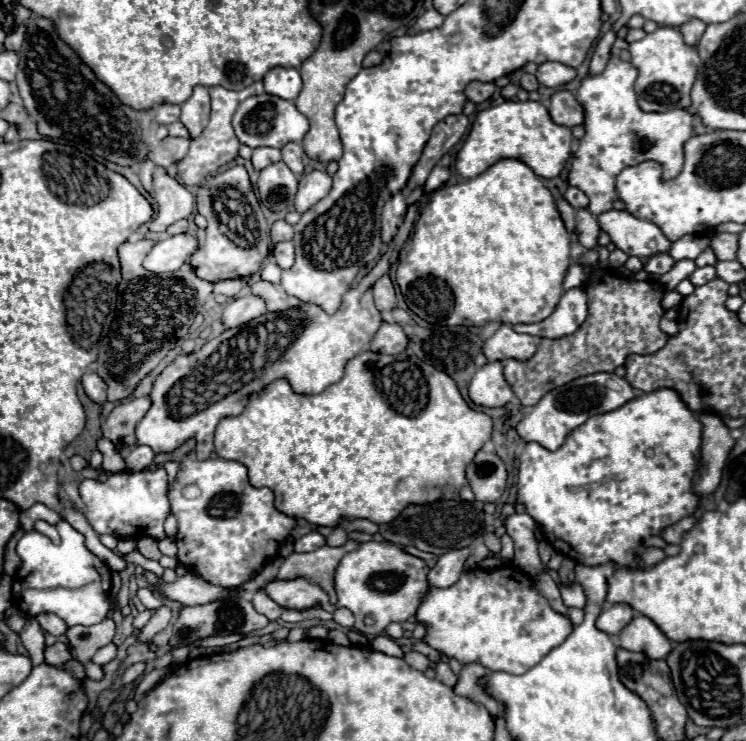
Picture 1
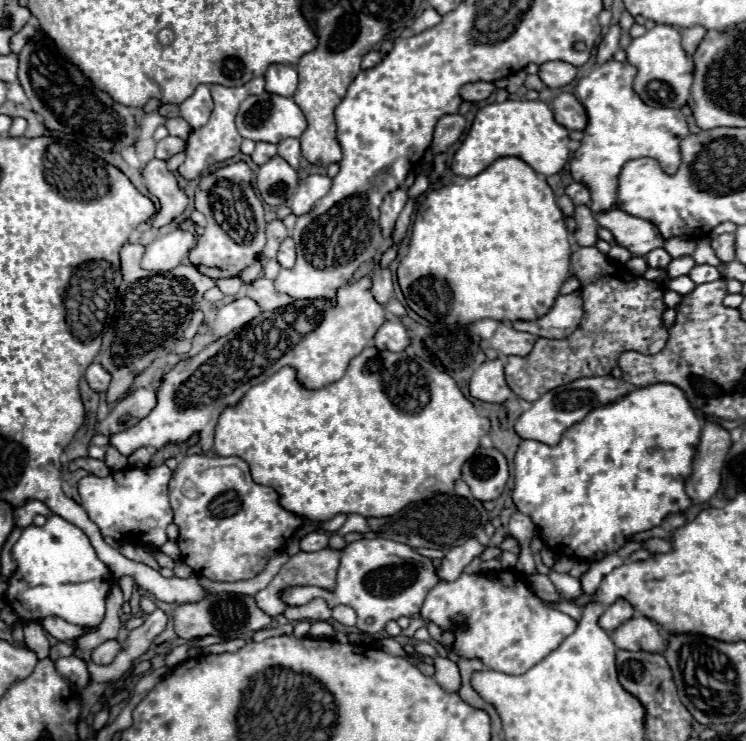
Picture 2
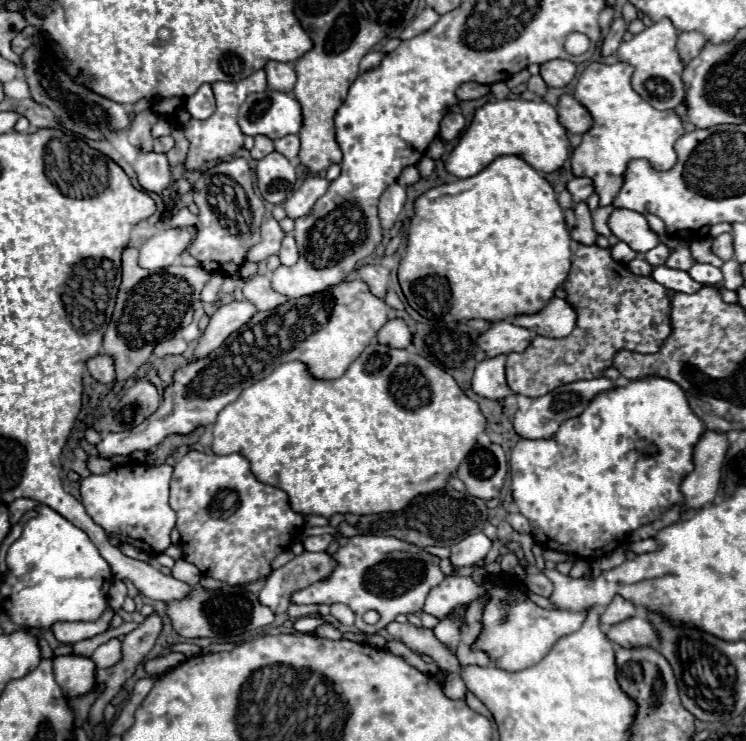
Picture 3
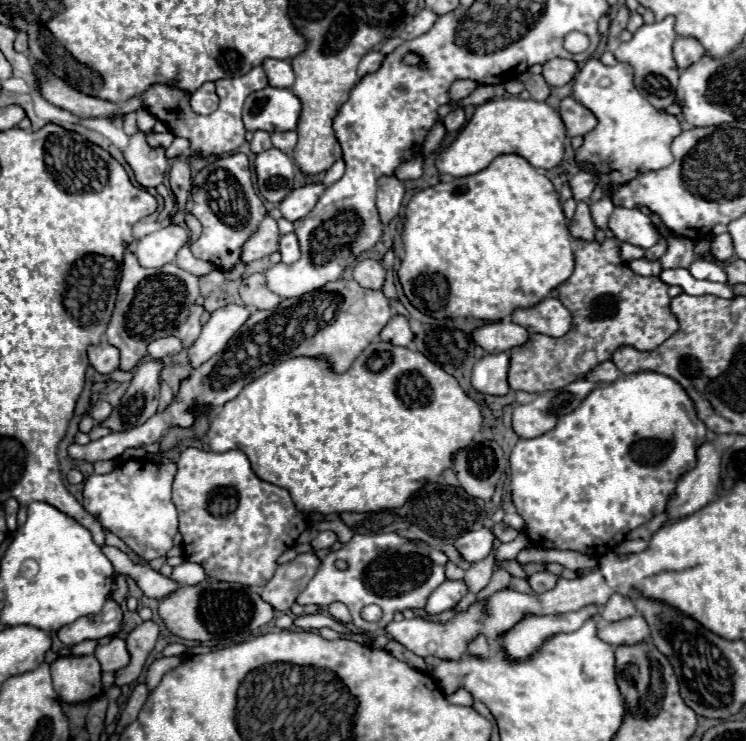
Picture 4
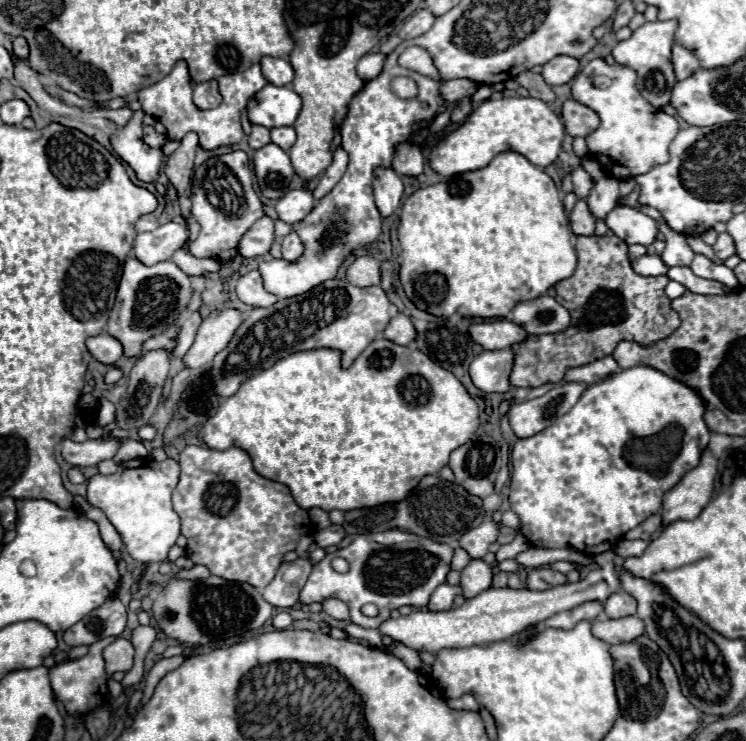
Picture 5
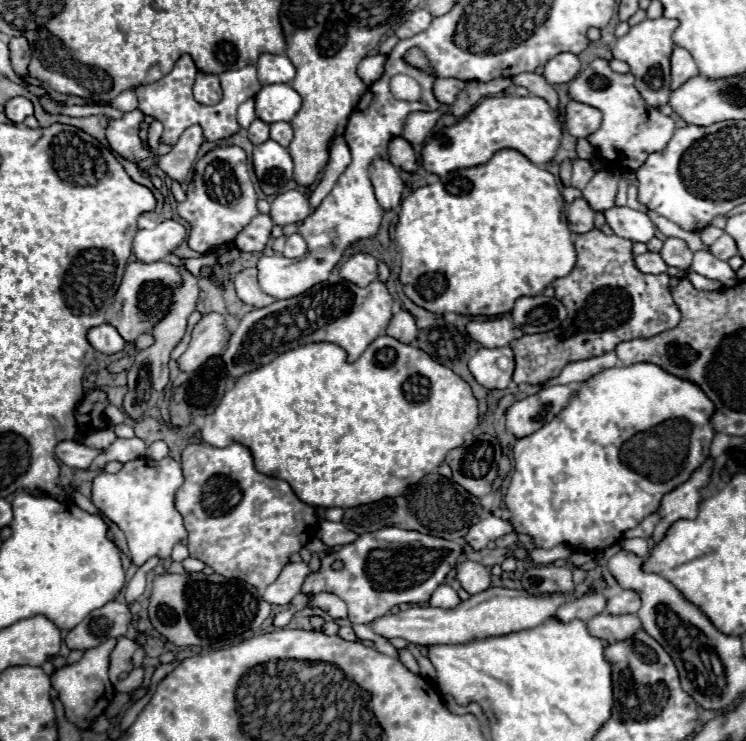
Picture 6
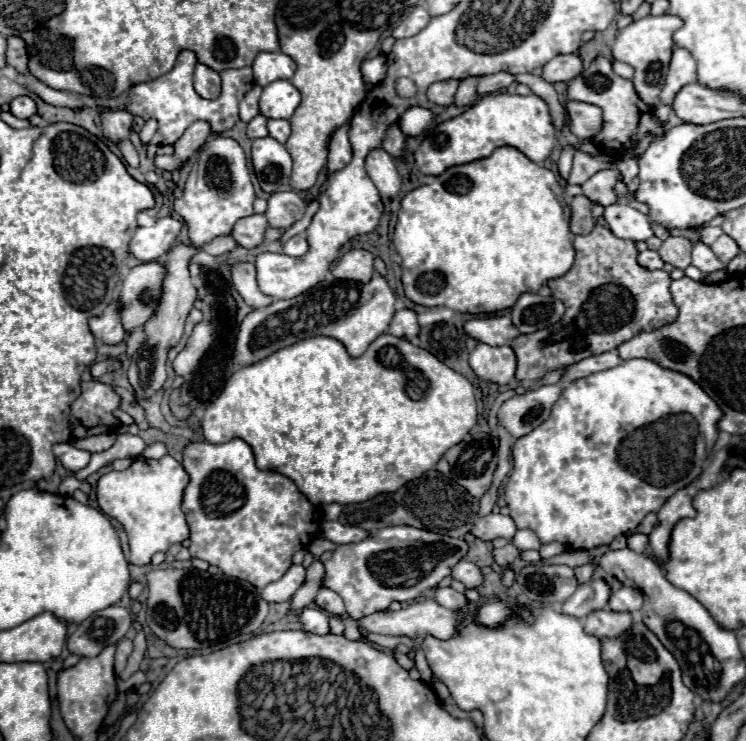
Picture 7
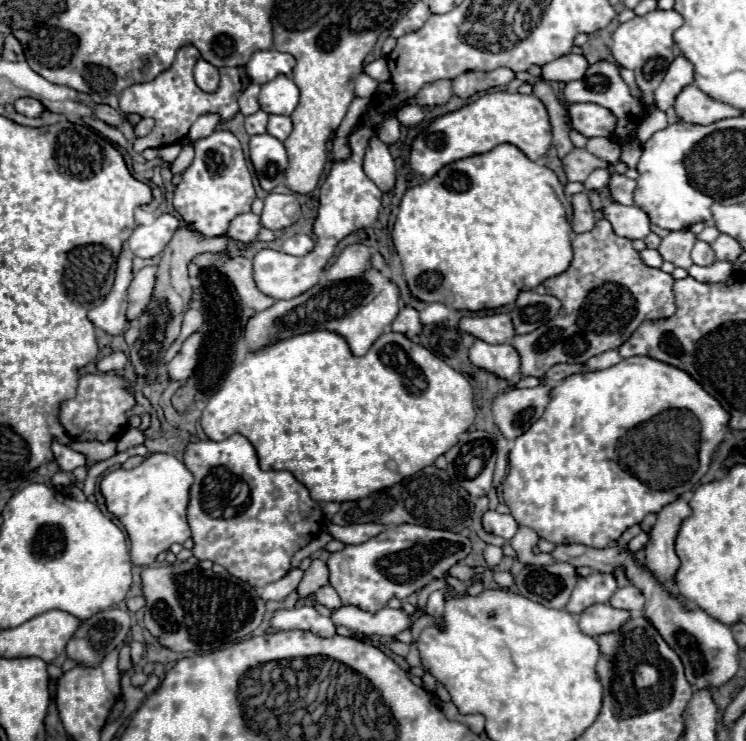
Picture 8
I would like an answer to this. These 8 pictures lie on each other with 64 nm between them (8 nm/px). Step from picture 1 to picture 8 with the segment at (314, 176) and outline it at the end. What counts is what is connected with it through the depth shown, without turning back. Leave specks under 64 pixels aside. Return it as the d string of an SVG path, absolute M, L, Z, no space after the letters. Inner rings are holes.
M268 194L262 210L262 226L270 230L284 230L302 216L300 202L294 194Z

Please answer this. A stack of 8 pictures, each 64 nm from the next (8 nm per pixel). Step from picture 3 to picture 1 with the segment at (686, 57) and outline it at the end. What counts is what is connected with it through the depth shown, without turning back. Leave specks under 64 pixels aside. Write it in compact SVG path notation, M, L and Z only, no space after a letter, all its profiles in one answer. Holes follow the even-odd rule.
M690 18L686 24L682 24L678 30L680 30L680 34L684 36L684 42L686 44L698 44L698 40L700 40L700 36L704 34L704 28L706 28L706 24L702 22L702 20L696 20L696 18Z

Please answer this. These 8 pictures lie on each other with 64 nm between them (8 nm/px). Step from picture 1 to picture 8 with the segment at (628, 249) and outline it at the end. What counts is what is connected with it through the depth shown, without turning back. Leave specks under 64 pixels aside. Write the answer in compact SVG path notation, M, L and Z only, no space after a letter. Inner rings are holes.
M610 202L604 208L604 218L612 224L614 232L622 238L638 240L650 234L650 220L646 212L638 206L624 206L618 202Z

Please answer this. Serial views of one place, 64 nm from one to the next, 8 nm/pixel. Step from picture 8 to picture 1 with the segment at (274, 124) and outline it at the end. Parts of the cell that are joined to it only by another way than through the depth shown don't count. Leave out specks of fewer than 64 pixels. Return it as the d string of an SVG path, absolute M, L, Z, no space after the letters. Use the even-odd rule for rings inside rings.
M286 144L282 150L282 160L284 164L296 174L304 174L304 162L302 162L302 146L300 144Z

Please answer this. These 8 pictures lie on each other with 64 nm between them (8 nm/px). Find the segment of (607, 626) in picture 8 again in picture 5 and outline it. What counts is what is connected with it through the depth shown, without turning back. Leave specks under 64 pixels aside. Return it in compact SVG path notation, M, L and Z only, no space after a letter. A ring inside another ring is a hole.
M626 616L620 620L596 620L592 624L592 634L606 644L622 644L632 642L646 634L644 622L638 616Z

